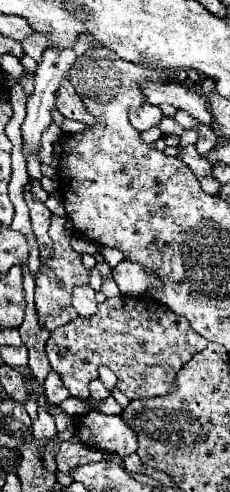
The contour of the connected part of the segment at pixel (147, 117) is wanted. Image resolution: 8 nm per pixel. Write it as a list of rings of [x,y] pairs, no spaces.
[[[144,103],[144,105],[138,107],[138,109],[130,109],[130,125],[132,125],[134,129],[138,129],[138,131],[146,131],[146,129],[150,129],[152,125],[158,125],[162,117],[164,117],[164,115],[162,115],[160,107],[156,107],[156,105]]]

